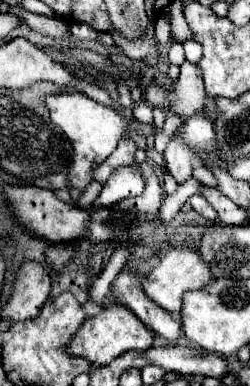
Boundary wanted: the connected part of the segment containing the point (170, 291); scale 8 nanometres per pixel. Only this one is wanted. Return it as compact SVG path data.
M169 250L161 256L159 264L143 278L143 290L145 294L163 310L167 312L179 312L181 310L181 296L187 290L201 290L211 280L209 266L201 262L199 252L195 250Z

